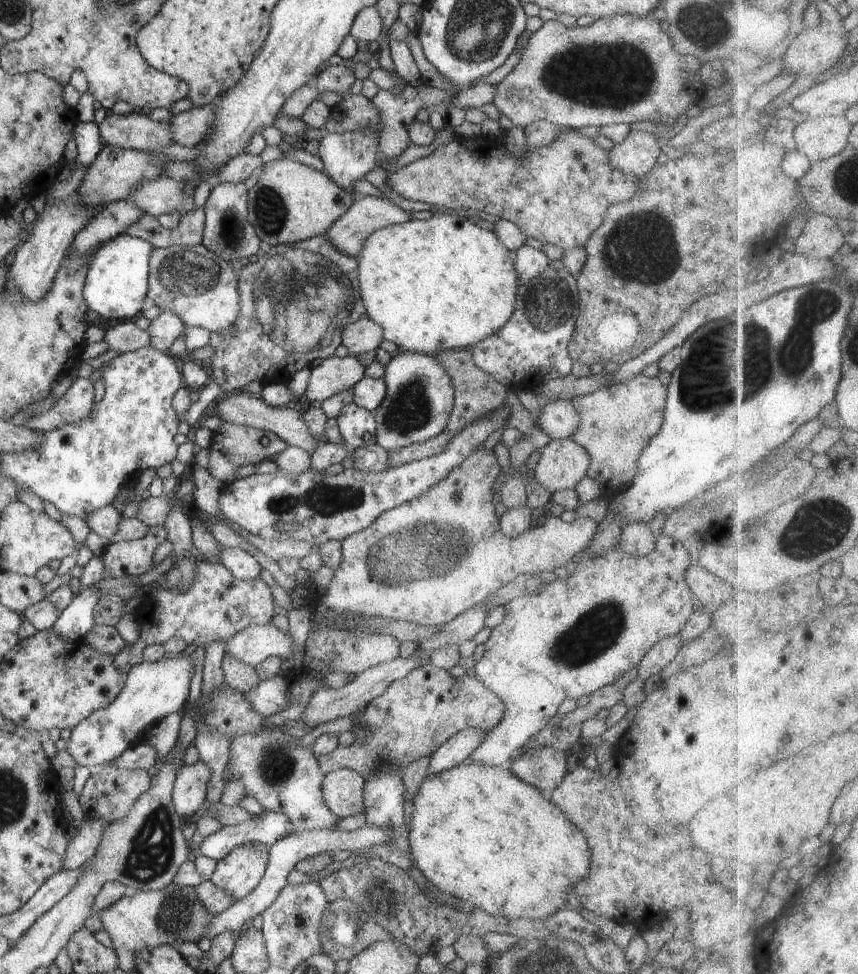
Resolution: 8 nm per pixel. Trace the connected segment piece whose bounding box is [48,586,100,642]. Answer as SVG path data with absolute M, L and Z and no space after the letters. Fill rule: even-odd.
M94 586L81 590L72 602L61 610L56 622L48 630L53 631L65 641L76 642L84 638L95 625L94 607L99 598Z

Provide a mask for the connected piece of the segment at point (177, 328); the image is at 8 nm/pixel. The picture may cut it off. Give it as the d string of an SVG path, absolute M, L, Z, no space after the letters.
M162 311L146 330L151 338L148 347L159 351L168 351L178 336L183 334L185 327L177 314Z

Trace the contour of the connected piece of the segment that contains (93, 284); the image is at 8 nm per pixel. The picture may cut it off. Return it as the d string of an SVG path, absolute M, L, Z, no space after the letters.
M126 233L106 241L97 250L97 253L93 254L85 276L83 295L87 308L100 314L104 320L130 321L130 318L134 318L141 311L142 302L144 302L144 298L147 296L149 260L153 248L143 238L127 235Z

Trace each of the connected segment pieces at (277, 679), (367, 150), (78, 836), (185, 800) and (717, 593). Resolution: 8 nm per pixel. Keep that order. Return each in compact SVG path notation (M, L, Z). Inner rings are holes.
M277 674L266 681L260 681L250 692L242 694L255 711L270 717L291 702L288 680L289 677Z
M374 129L323 134L318 156L323 162L322 172L342 190L352 191L354 184L362 180L379 162L379 134Z
M86 817L85 821L76 828L74 836L68 841L63 869L78 868L90 860L98 850L108 825L110 823L103 818Z
M200 758L193 764L182 764L173 784L173 805L180 820L189 819L207 802L207 788L212 770Z
M697 563L690 564L686 569L685 579L693 596L706 608L720 607L722 602L730 598L730 586Z

